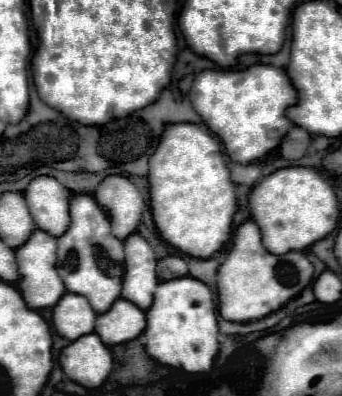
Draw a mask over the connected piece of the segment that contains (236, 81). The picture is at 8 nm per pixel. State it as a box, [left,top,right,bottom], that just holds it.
[189,63,299,165]

